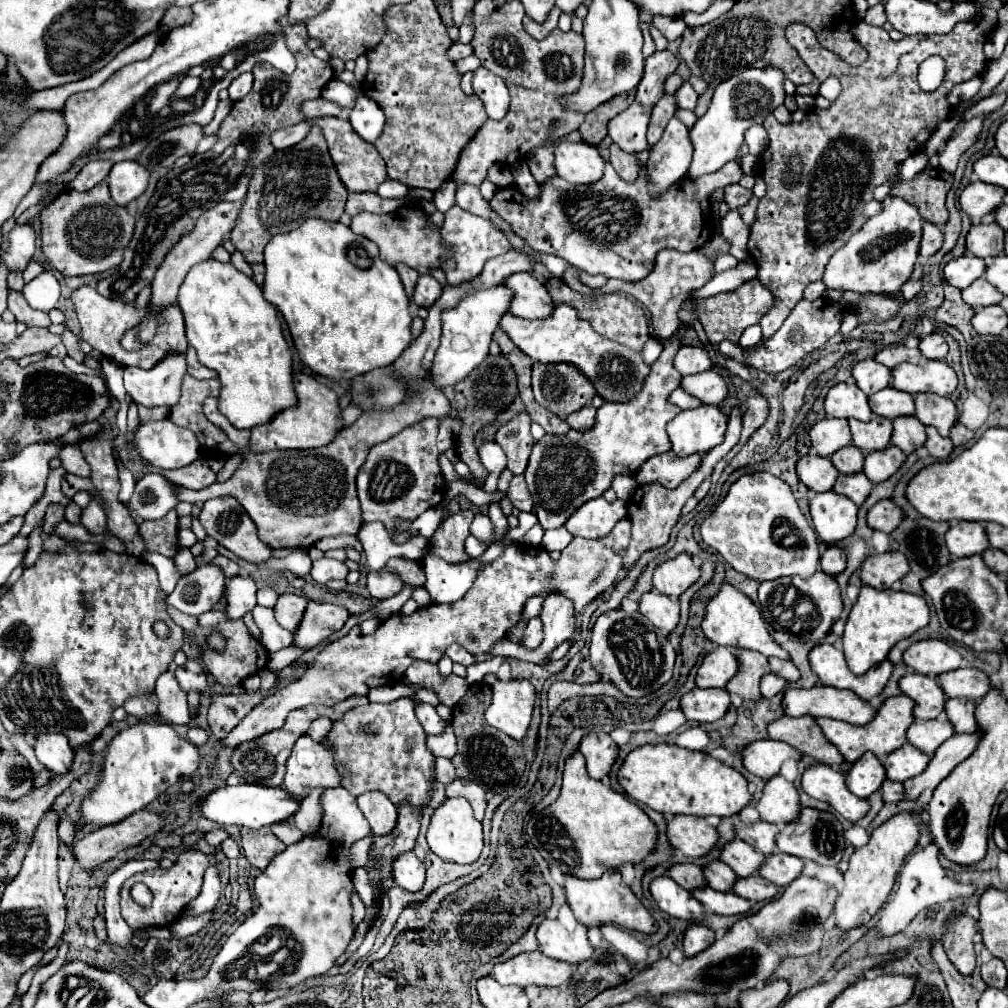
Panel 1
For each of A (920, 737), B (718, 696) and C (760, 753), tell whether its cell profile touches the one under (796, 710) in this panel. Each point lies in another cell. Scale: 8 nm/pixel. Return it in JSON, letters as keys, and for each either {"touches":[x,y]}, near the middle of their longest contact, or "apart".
{"A":"apart","B":"apart","C":"apart"}

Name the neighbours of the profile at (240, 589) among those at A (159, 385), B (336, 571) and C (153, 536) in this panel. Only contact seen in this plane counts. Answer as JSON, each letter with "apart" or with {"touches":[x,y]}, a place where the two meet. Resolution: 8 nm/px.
{"A":"apart","B":"apart","C":"apart"}

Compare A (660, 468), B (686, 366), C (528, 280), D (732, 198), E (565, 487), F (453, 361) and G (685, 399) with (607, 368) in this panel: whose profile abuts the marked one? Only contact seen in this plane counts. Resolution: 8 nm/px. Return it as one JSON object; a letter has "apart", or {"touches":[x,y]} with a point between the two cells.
{"A":"apart","B":"apart","C":{"touches":[531,318]},"D":"apart","E":{"touches":[635,394]},"F":{"touches":[500,318]},"G":"apart"}

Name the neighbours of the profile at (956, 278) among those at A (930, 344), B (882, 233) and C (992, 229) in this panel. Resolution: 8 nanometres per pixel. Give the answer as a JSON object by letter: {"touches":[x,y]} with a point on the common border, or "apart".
{"A":"apart","B":"apart","C":{"touches":[976,255]}}

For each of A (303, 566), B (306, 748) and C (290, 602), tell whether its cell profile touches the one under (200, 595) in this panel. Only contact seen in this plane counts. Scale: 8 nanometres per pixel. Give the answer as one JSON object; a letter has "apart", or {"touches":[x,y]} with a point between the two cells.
{"A":"apart","B":"apart","C":"apart"}

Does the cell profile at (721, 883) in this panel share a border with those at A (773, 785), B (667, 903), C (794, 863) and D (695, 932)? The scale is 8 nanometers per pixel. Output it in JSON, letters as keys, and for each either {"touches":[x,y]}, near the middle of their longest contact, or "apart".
{"A":"apart","B":"apart","C":"apart","D":"apart"}

